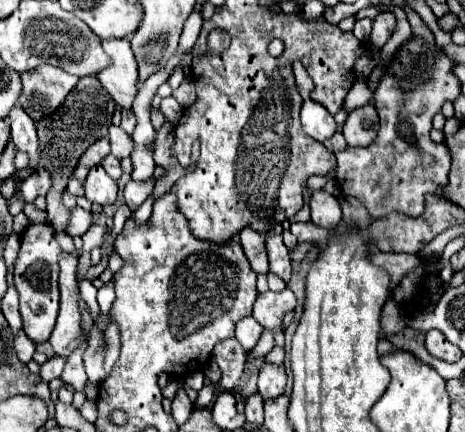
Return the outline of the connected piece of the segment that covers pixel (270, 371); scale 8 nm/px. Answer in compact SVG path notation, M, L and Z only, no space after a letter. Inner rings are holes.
M263 365L259 371L259 383L257 383L259 395L263 397L263 401L283 395L285 381L287 381L287 375L285 375L283 365L279 365L279 367L277 365Z

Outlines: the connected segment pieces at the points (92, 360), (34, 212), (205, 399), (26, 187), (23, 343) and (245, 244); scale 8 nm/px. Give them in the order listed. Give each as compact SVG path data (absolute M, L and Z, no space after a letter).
M93 325L93 329L91 329L91 341L89 341L89 347L87 347L85 355L83 355L85 371L87 371L87 377L89 377L89 381L93 385L101 385L103 379L105 379L105 373L103 373L103 351L99 351L99 347L103 347L101 333Z
M25 205L23 213L27 215L27 219L29 219L31 223L45 223L45 221L47 221L47 213L45 213L45 211L35 209L33 205Z
M210 383L205 385L201 391L198 392L198 397L196 399L196 406L197 407L205 407L208 406L209 403L212 401L212 395L215 392L215 385L216 383Z
M45 170L36 171L27 178L12 198L8 199L9 206L13 199L23 199L26 203L33 202L38 196L46 196L53 183L53 175Z
M23 331L15 337L15 353L21 359L21 363L29 363L35 353L35 343Z
M245 227L241 231L241 247L243 247L243 251L245 251L255 273L267 273L269 271L265 239L267 239L267 233L253 231L251 227Z

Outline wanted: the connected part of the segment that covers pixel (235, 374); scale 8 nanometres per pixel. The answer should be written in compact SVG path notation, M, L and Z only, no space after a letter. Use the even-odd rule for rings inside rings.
M227 339L227 341L221 341L215 345L213 359L221 369L219 387L223 387L225 391L231 391L237 385L237 381L243 375L245 357L247 357L247 353L241 349L237 339Z

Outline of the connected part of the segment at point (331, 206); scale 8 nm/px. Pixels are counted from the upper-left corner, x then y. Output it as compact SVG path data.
M325 189L311 191L311 221L319 227L333 229L335 223L341 221L341 205L335 195L327 193Z

